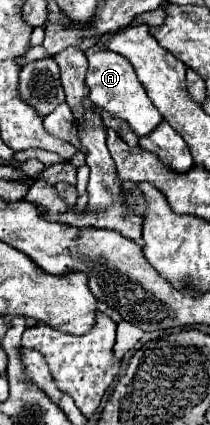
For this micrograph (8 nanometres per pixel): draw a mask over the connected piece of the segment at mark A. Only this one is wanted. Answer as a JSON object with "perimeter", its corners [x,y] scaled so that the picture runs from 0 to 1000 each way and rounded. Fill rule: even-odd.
{"perimeter":[[[424,113],[405,127],[424,141],[424,165],[414,165],[414,184],[405,184],[405,202],[424,212],[424,235],[471,259],[510,259],[538,278],[595,282],[662,325],[729,311],[776,287],[776,273],[710,235],[710,226],[681,207],[681,198],[662,193],[624,146],[605,136],[586,136],[576,127],[548,127],[519,118]]]}

